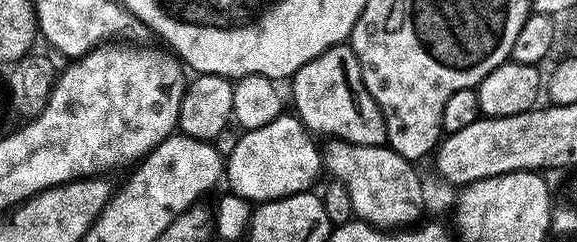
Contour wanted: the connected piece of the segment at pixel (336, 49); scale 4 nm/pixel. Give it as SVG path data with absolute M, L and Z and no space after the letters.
M349 43L333 44L316 58L312 58L292 77L294 83L294 108L296 116L311 133L323 132L323 137L337 137L354 144L386 144L386 119L382 117L382 107L372 98L360 70L360 62Z

